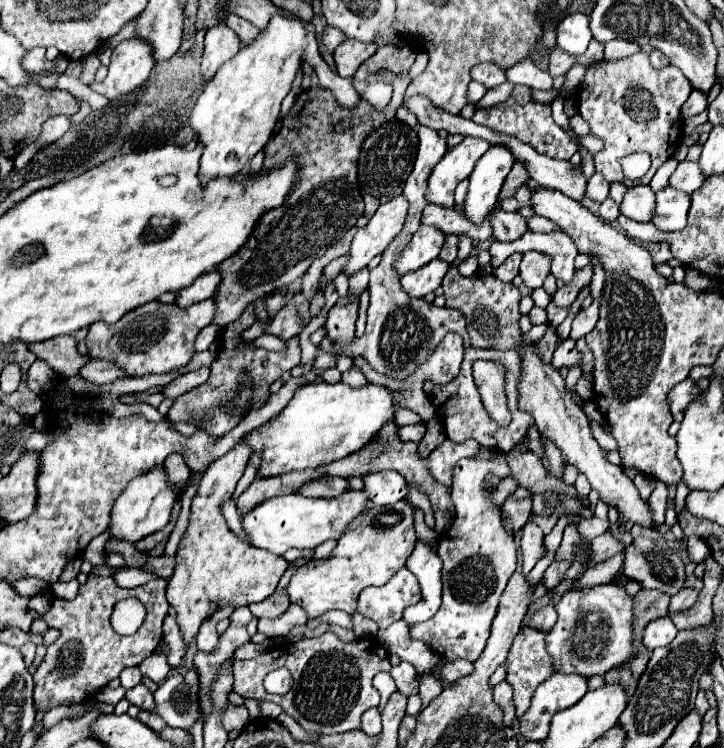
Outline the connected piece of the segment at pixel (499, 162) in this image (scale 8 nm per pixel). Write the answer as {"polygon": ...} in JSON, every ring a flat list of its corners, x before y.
{"polygon":[[495,144,477,162,475,172,469,176,469,192,465,196,465,214,473,222,481,222,483,216,495,206,497,194,505,176,515,164,515,156,509,148]]}

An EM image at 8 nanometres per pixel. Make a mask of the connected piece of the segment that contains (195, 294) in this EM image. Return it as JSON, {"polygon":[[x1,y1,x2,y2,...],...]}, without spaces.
{"polygon":[[211,270,203,276,199,276,189,288,183,288,183,292,177,292,177,304,181,308,187,308,195,302,207,300,211,296,215,296,215,292,219,290,221,284,221,274,217,270]]}

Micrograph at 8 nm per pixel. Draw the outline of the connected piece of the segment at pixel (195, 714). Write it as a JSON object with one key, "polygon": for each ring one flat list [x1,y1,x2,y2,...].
{"polygon":[[195,668,173,672,155,690,155,712,171,726,191,730,191,726,203,718,199,706,199,674]]}

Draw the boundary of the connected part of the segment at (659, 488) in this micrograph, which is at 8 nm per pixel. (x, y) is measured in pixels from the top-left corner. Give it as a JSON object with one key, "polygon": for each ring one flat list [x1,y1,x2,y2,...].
{"polygon":[[657,482,653,494,649,496,649,504,651,504,651,510,655,512,655,524,661,526,667,510,667,484]]}

